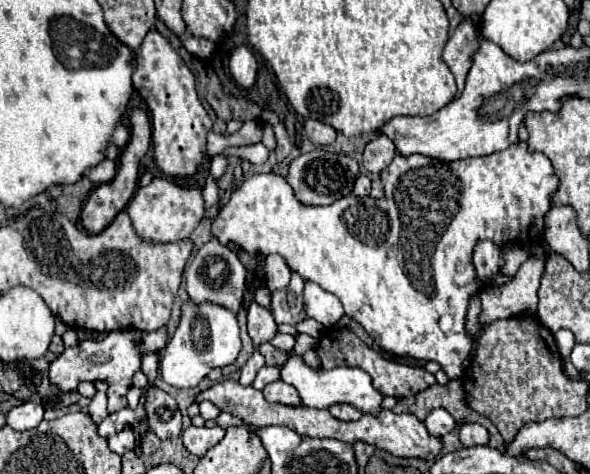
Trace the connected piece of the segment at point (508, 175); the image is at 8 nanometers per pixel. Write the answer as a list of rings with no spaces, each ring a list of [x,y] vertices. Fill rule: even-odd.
[[[515,143],[509,149],[491,153],[487,157],[469,157],[469,159],[459,159],[459,161],[439,161],[439,159],[431,159],[419,153],[413,155],[397,155],[393,159],[393,163],[387,167],[387,189],[385,195],[377,201],[371,197],[341,197],[335,203],[327,205],[327,207],[307,207],[301,205],[293,191],[289,189],[287,181],[281,175],[273,175],[273,173],[261,173],[261,175],[253,175],[247,177],[239,187],[235,187],[231,201],[219,211],[217,219],[213,221],[213,235],[227,245],[229,241],[237,243],[239,247],[243,247],[249,253],[261,253],[261,255],[269,255],[269,253],[279,253],[285,257],[285,261],[289,261],[289,267],[299,273],[305,281],[313,281],[317,285],[321,285],[325,291],[333,293],[339,297],[339,301],[343,303],[343,309],[349,317],[353,317],[357,323],[361,323],[365,327],[365,331],[377,341],[377,345],[393,355],[399,357],[413,357],[419,361],[437,361],[439,365],[443,365],[443,371],[451,377],[457,379],[457,375],[461,375],[461,365],[471,349],[471,335],[465,329],[467,323],[467,309],[469,309],[469,299],[479,293],[479,289],[483,289],[481,279],[475,273],[473,267],[473,247],[477,245],[479,239],[493,239],[501,245],[507,243],[517,243],[521,241],[521,231],[523,235],[523,243],[525,245],[541,245],[543,243],[543,235],[545,235],[545,215],[551,209],[551,195],[559,189],[559,179],[553,171],[553,165],[549,161],[549,157],[545,157],[543,153],[531,153],[527,149],[525,143]],[[377,205],[379,205],[379,245],[377,245]],[[443,317],[449,317],[449,323],[441,323]]]

